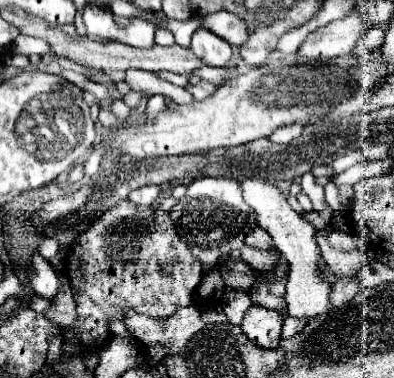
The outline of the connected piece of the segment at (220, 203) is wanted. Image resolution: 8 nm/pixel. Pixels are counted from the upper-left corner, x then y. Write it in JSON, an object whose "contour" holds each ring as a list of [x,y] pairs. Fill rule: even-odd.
{"contour":[[[197,178],[189,184],[187,194],[171,210],[171,220],[181,240],[189,246],[191,254],[201,262],[203,274],[213,270],[221,258],[231,250],[243,248],[245,236],[257,226],[251,208],[241,196],[241,186],[233,178]]]}

